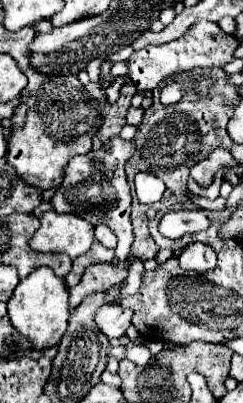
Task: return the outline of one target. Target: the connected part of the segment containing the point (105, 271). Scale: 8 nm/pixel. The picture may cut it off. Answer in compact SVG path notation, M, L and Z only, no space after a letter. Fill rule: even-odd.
M126 260L126 268L118 268L116 264L92 264L84 270L82 280L78 282L78 286L70 288L70 306L76 308L86 294L90 292L98 292L98 290L106 290L112 284L118 284L126 278L130 268L130 262Z

